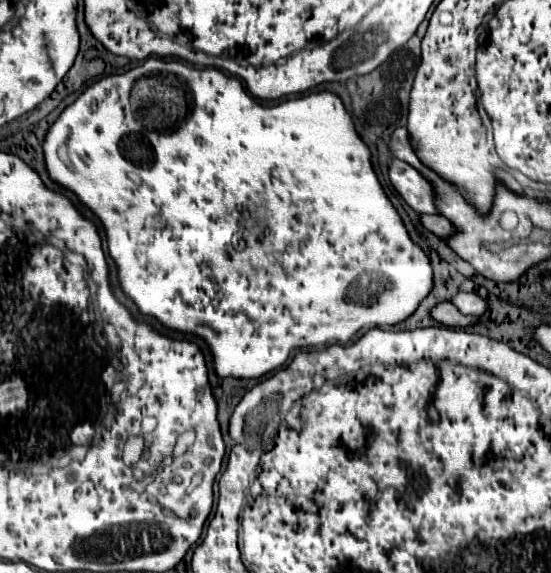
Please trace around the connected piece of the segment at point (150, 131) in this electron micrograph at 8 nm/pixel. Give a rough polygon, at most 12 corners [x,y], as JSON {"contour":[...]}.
{"contour":[[150,57],[48,127],[222,379],[432,291],[332,91]]}

